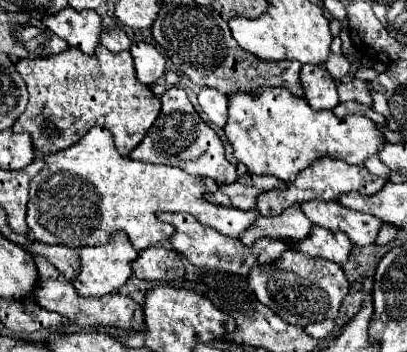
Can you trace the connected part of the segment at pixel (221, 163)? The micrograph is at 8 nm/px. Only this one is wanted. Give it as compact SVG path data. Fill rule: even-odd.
M169 88L161 96L161 112L143 138L143 142L129 154L131 160L139 162L151 162L151 164L169 164L177 166L181 170L187 170L189 174L207 176L213 178L217 184L231 184L237 180L237 168L225 158L225 144L219 138L219 134L201 120L201 116L195 112L187 92L183 88Z

